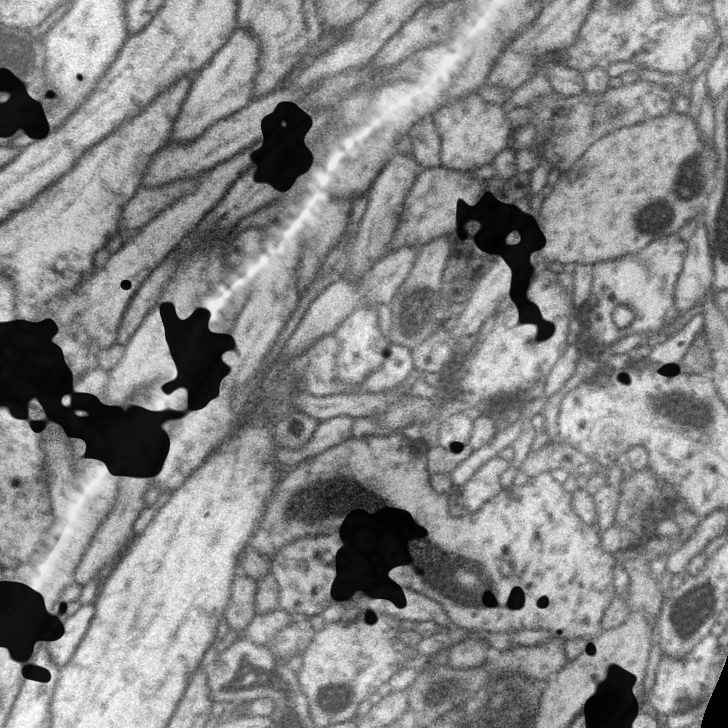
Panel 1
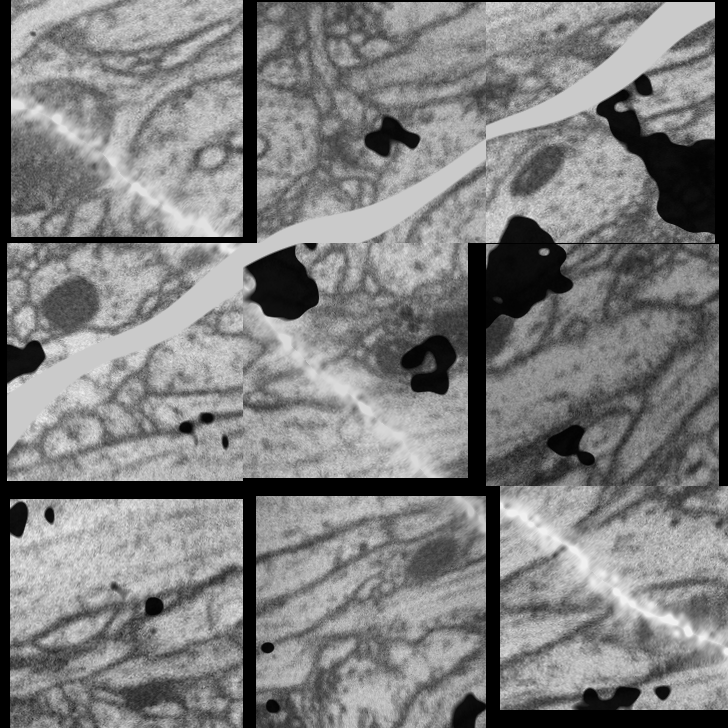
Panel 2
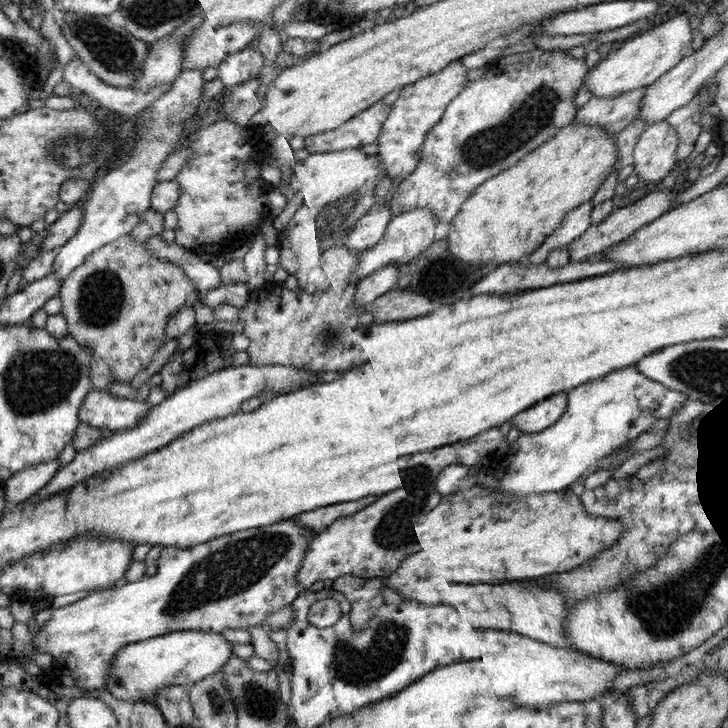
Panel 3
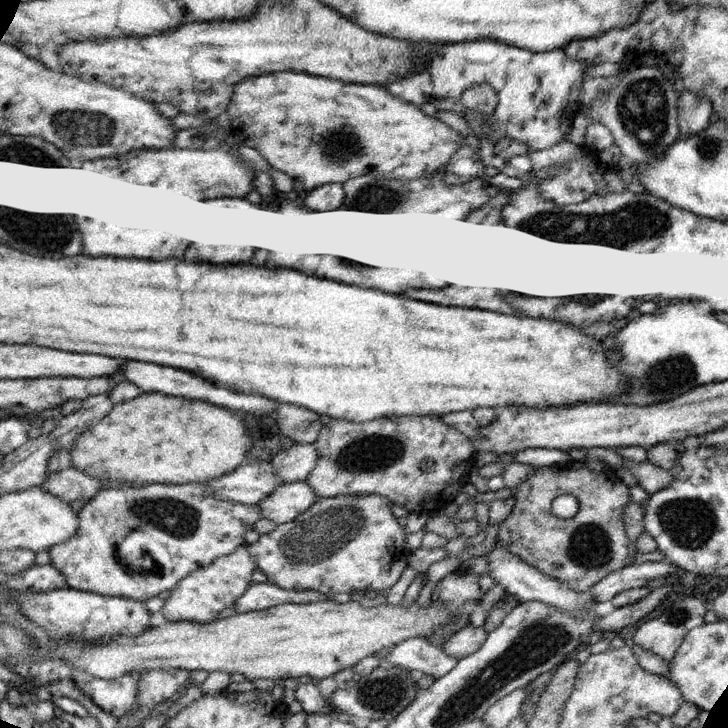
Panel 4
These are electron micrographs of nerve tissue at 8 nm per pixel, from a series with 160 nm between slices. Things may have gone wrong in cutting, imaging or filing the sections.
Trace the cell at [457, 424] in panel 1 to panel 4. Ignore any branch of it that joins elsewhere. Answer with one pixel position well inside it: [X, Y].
[290, 499]

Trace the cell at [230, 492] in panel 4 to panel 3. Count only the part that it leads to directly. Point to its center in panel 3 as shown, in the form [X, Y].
[408, 234]

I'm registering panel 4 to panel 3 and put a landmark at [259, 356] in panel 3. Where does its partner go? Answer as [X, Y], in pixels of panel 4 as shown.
[449, 453]

